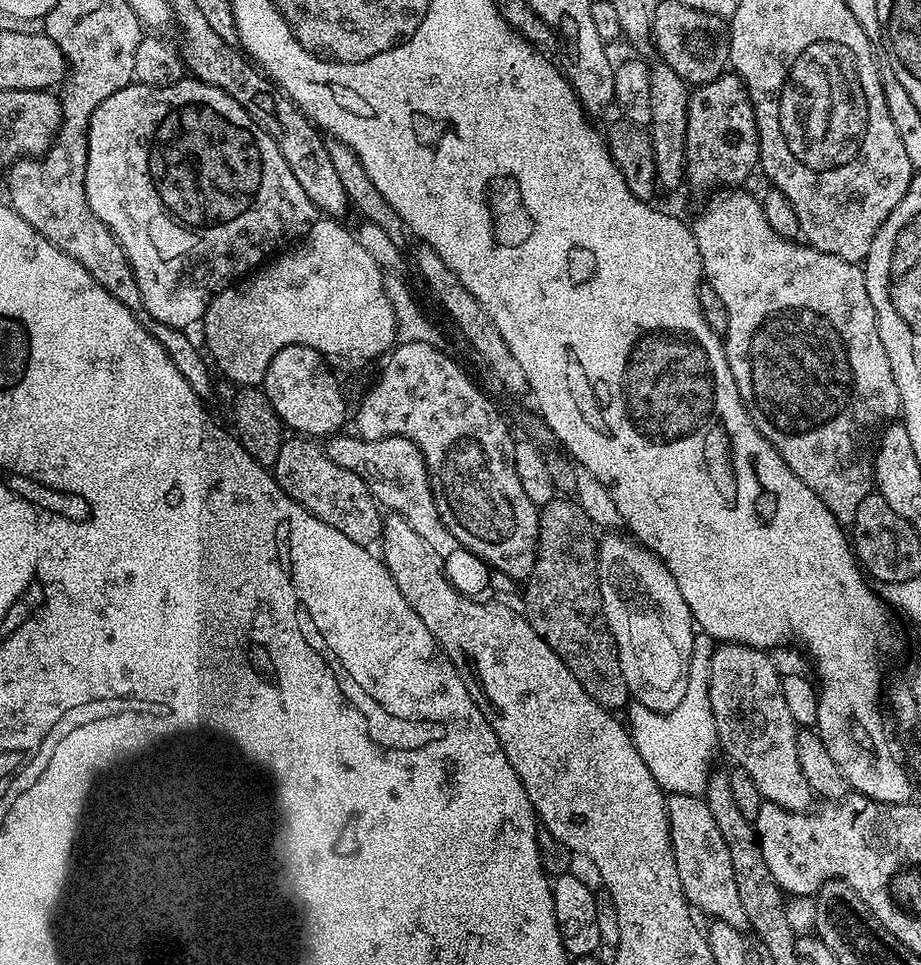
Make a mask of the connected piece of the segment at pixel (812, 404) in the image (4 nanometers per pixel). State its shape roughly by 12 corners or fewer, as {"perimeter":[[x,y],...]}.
{"perimeter":[[744,190],[690,224],[774,450],[852,523],[901,415],[860,264]]}

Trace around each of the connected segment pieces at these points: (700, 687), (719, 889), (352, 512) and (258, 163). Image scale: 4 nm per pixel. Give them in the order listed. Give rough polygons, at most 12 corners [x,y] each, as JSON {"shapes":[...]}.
{"shapes":[[[697,635],[686,698],[631,705],[632,745],[665,793],[703,797],[720,748]],[[671,816],[689,905],[741,932],[749,919],[714,816]],[[285,439],[278,486],[365,546],[381,543],[372,491],[319,443]],[[195,78],[110,94],[86,198],[144,312],[199,325],[318,209]]]}

